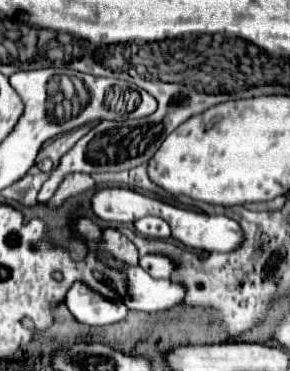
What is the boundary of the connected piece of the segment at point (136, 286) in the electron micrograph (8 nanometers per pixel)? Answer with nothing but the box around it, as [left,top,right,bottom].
[104,256,184,312]

